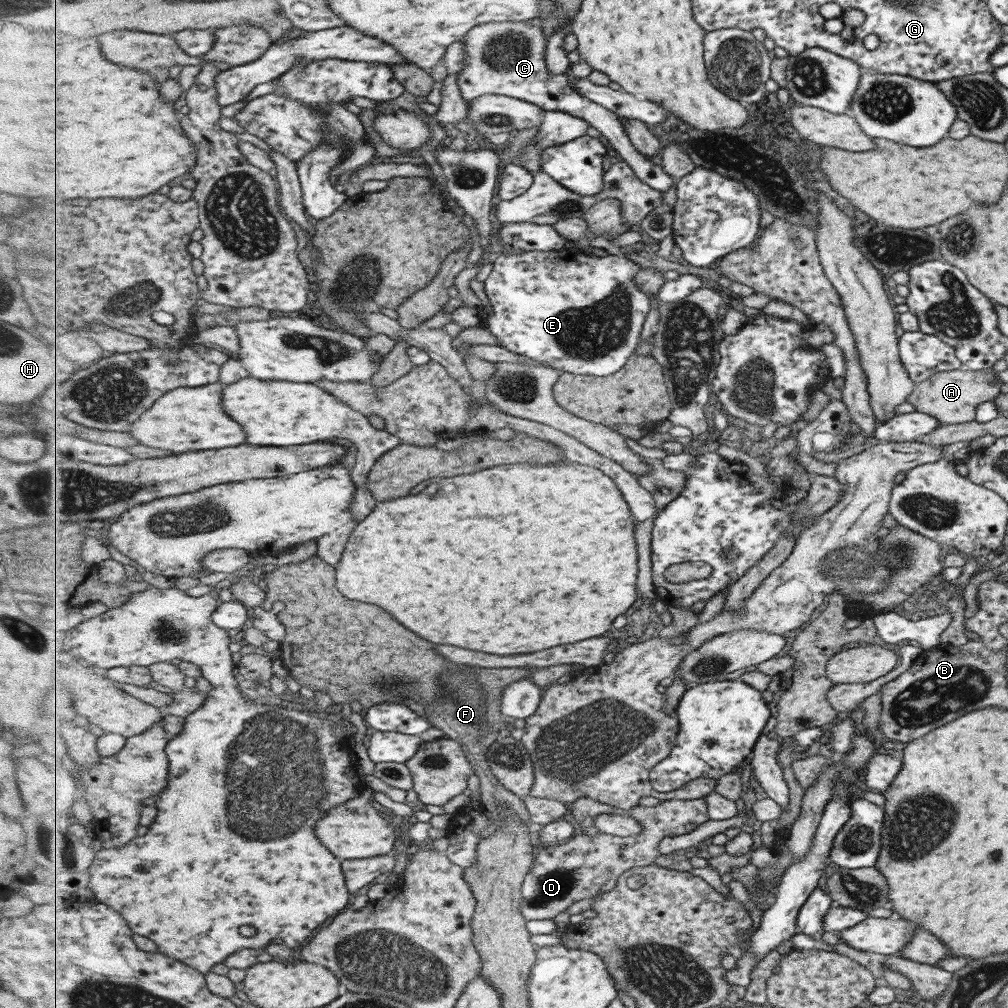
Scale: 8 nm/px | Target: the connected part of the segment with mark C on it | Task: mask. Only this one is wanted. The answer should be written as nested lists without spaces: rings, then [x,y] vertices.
[[[522,20],[521,22],[505,21],[505,22],[489,22],[487,24],[481,24],[476,26],[467,35],[464,36],[464,43],[467,47],[467,57],[465,57],[466,67],[460,74],[459,86],[463,98],[469,104],[473,99],[479,98],[479,96],[485,96],[488,94],[500,94],[503,96],[512,96],[532,102],[533,104],[540,105],[545,111],[563,111],[578,116],[590,122],[596,130],[608,140],[614,150],[630,165],[636,172],[636,175],[641,180],[645,181],[645,184],[652,186],[653,188],[660,190],[662,193],[667,192],[669,188],[677,186],[675,180],[670,174],[665,172],[662,165],[653,164],[651,159],[648,159],[633,143],[621,122],[619,115],[611,112],[608,108],[597,104],[597,101],[591,100],[586,96],[583,96],[574,86],[572,86],[572,80],[576,78],[571,75],[565,74],[550,74],[547,68],[547,40],[545,38],[545,32],[543,24],[538,25],[531,24],[529,20]]]

